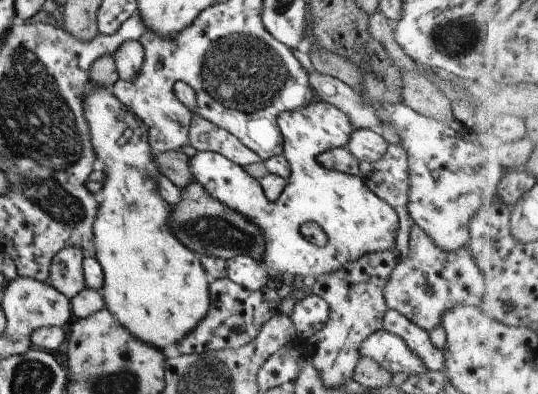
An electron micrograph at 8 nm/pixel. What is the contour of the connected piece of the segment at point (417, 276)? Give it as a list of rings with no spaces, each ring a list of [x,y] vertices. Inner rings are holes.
[[[414,223],[409,249],[409,255],[397,263],[384,287],[384,298],[389,309],[397,310],[413,324],[429,332],[441,325],[444,312],[454,306],[480,305],[485,294],[484,275],[467,247],[452,252],[439,249]]]

